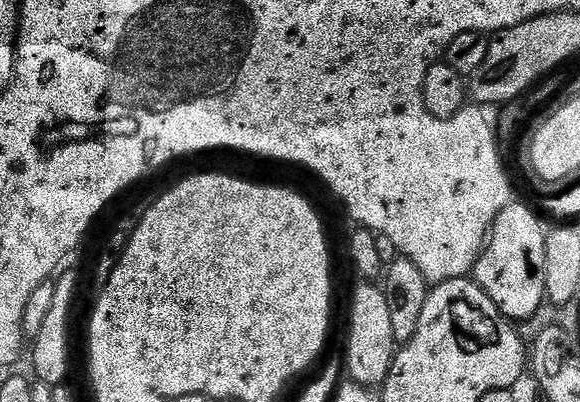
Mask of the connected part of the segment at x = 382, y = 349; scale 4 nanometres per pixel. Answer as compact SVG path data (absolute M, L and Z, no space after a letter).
M362 282L350 296L348 305L351 308L348 321L348 335L345 337L344 364L349 370L349 379L367 386L381 385L390 372L396 351L396 337L392 334L392 314L388 311L385 291L374 282Z

